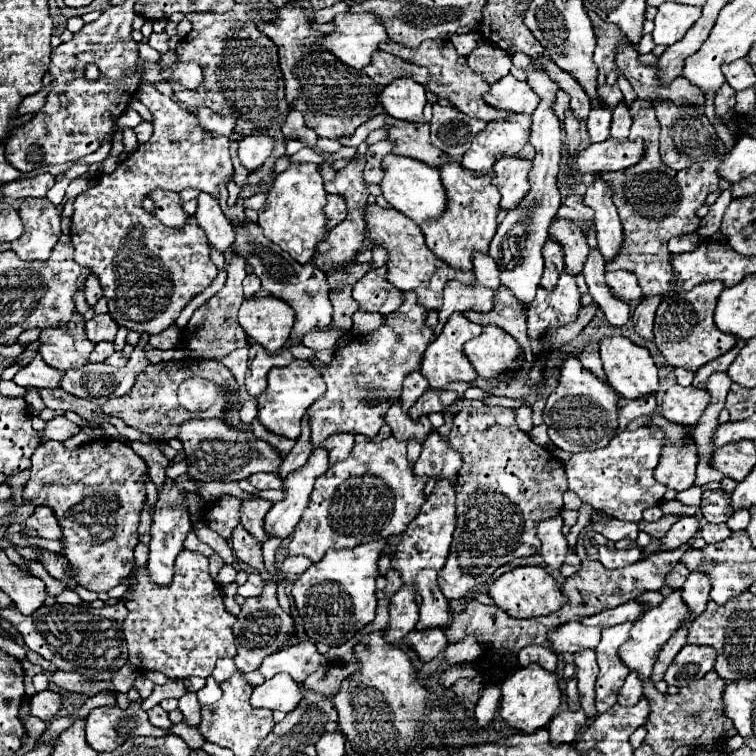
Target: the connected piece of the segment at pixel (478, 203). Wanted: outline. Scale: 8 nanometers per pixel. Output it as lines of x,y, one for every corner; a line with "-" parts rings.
458,161
444,163
440,167
440,179
448,197
446,209
436,221
424,223
420,225
420,229
432,253
436,253
442,261
446,261
454,269
472,271
472,253
474,251
488,253
488,245
496,233
500,193
492,183
492,175
476,177
472,171
464,169

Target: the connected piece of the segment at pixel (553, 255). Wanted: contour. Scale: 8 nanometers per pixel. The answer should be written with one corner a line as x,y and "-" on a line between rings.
548,239
544,245
544,275
542,275
542,287
544,289
554,289
560,273
564,271
564,253
562,245
556,243
554,239

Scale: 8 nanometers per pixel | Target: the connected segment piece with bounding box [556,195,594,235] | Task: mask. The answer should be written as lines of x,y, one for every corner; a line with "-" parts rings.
568,195
568,197
564,197
556,217
574,221
582,229
584,235
588,235
588,231
592,229
592,223
594,223
592,221
592,209
588,209
582,203
582,195

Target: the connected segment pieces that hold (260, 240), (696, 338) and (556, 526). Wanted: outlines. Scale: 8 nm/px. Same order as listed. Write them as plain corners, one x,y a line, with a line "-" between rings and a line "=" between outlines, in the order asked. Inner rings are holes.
248,221
246,225
234,227
236,231
236,241
234,241
234,251
244,255
244,259
254,267
254,273
260,277
262,287
268,289
274,297
286,301
294,311
296,311
296,323
292,329
292,339
296,343
302,341
302,337
310,331
318,331
318,327
328,327
332,321
332,303
328,299
328,283
326,275
320,273
314,265
300,265
294,261
288,253
284,253
276,243
266,239
262,235
262,229
=
704,281
688,293
662,299
662,305
658,307
654,319
654,343
668,365
698,371
702,365
724,355
736,345
736,337
722,333
714,325
714,307
722,289
722,281
=
558,515
554,519
538,523
538,527
536,527
538,537
542,541
540,555
544,557
544,563
550,569
560,569
560,565
564,563
564,557
568,553
568,545
566,545
566,537
562,533
562,525
564,525
562,517

